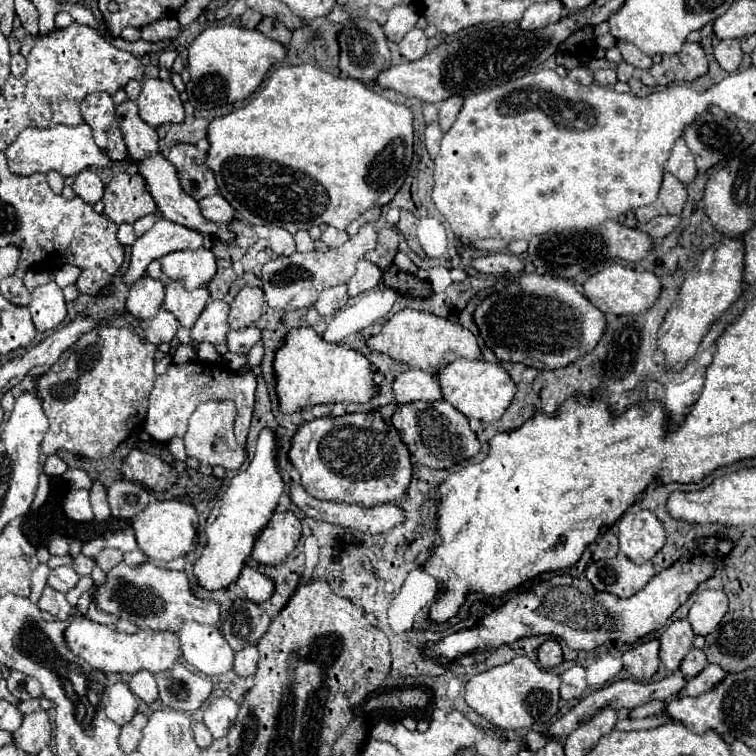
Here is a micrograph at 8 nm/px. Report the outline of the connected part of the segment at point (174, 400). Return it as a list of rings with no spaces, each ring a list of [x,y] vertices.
[[[186,363],[186,365],[172,365],[164,375],[156,377],[154,389],[150,393],[150,409],[148,409],[148,417],[144,421],[144,429],[162,443],[168,443],[168,439],[172,437],[182,437],[182,431],[188,427],[188,419],[192,415],[192,411],[204,403],[204,401],[220,401],[220,399],[232,399],[238,407],[238,411],[252,411],[254,409],[254,391],[256,391],[256,375],[252,369],[242,369],[240,373],[230,371],[230,369],[222,369],[218,371],[216,367],[204,367],[202,363]]]

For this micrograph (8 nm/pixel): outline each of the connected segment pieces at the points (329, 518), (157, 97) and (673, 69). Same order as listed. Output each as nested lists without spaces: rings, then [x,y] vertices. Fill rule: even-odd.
[[[292,483],[292,489],[290,489],[290,499],[312,519],[318,519],[318,521],[326,521],[326,523],[332,523],[332,525],[340,525],[344,529],[352,529],[352,531],[358,531],[358,533],[368,533],[368,535],[380,535],[380,533],[386,533],[390,529],[394,529],[396,525],[404,523],[406,521],[406,515],[402,511],[400,505],[394,505],[394,503],[386,503],[386,505],[376,505],[376,507],[362,507],[362,505],[350,505],[350,503],[334,503],[334,501],[320,501],[312,495],[308,495],[304,491],[304,487],[300,483]]]
[[[162,79],[144,81],[142,93],[138,97],[138,111],[150,127],[184,121],[184,107],[178,91],[170,81]]]
[[[684,43],[682,51],[676,55],[664,55],[658,65],[648,71],[638,71],[644,85],[668,85],[676,81],[692,81],[708,71],[706,53],[698,43]]]

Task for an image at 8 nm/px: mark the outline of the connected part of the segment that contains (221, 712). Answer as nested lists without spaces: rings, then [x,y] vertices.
[[[220,697],[208,705],[204,713],[204,723],[214,735],[214,739],[220,739],[228,733],[236,715],[238,715],[238,703],[232,701],[230,697]]]

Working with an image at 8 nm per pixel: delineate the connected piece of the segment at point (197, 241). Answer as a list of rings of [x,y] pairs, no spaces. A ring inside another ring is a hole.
[[[160,219],[154,223],[154,227],[148,233],[138,237],[136,243],[132,245],[130,267],[120,277],[120,281],[132,285],[132,283],[136,283],[136,279],[144,277],[146,267],[154,259],[160,259],[172,251],[198,249],[202,243],[204,243],[204,237],[198,231],[176,225],[168,219]]]

